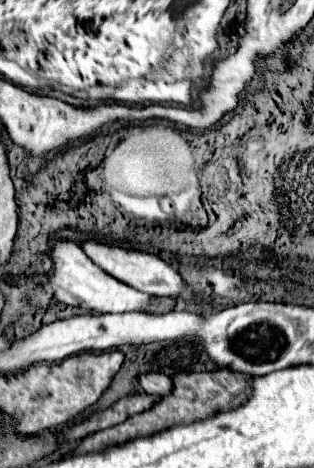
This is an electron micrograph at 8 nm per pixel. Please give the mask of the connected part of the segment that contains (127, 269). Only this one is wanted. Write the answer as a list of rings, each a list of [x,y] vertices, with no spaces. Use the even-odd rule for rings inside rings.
[[[83,240],[79,242],[83,252],[109,276],[117,278],[119,282],[141,290],[151,296],[175,296],[177,300],[187,300],[191,298],[191,290],[185,286],[183,278],[175,268],[171,268],[167,262],[163,262],[159,256],[149,254],[149,252],[139,252],[139,250],[127,250],[115,244],[103,244],[103,242],[93,242],[93,240]]]

